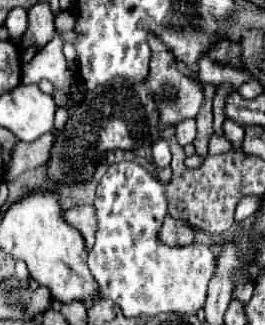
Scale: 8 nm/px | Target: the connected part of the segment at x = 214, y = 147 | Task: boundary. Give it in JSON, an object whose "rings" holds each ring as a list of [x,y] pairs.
{"rings":[[[212,135],[210,145],[208,145],[208,153],[210,153],[210,155],[220,155],[220,153],[226,153],[226,151],[232,151],[232,149],[236,149],[236,147],[234,147],[228,139]]]}

